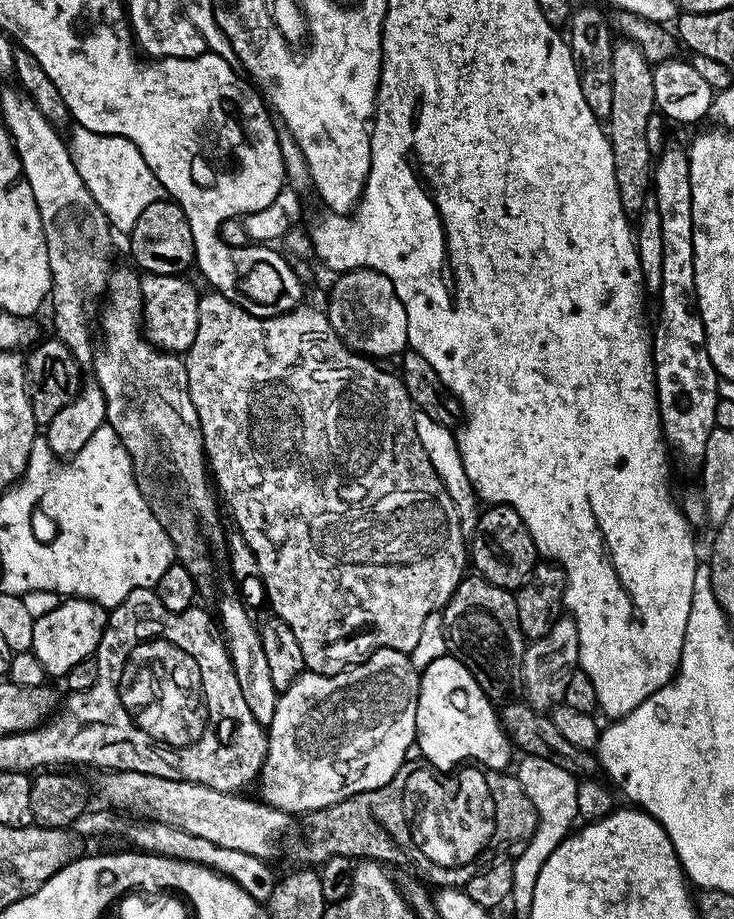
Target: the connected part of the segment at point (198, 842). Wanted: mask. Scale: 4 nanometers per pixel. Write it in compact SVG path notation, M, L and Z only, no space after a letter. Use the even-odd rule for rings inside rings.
M89 808L75 819L72 830L77 837L84 838L108 838L111 837L115 845L130 847L143 852L152 852L156 855L170 857L173 860L192 861L195 864L206 865L224 876L230 877L236 884L242 886L252 898L260 903L267 903L273 894L273 886L276 874L273 874L270 864L257 856L246 854L244 851L229 850L226 847L216 846L204 838L198 838L189 832L170 827L166 823L158 823L151 820L132 818L128 821L125 813L112 808L95 810ZM143 820L144 822L140 821ZM127 843L127 844L124 844Z

